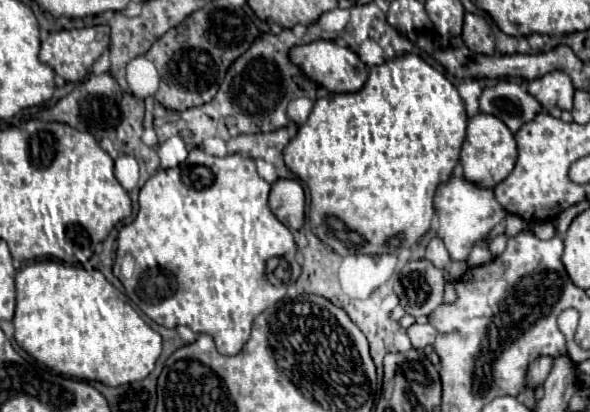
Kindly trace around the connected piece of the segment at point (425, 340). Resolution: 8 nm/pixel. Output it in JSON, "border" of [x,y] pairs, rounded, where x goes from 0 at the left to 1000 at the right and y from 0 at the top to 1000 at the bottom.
{"border":[[[700,786],[697,796],[690,796],[690,811],[697,820],[700,845],[720,845],[741,820],[741,801],[731,786]]]}

